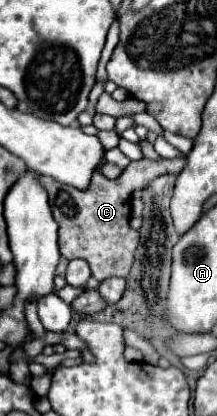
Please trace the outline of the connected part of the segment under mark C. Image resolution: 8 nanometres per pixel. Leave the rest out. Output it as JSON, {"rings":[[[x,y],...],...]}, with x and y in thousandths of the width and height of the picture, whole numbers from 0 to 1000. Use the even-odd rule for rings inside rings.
{"rings":[[[654,382],[654,387],[599,392],[599,397],[562,411],[562,421],[553,421],[544,430],[498,430],[498,425],[479,425],[461,411],[442,411],[433,425],[424,425],[415,450],[387,454],[387,459],[359,459],[359,454],[341,454],[341,450],[323,450],[323,445],[286,445],[286,440],[267,440],[267,435],[240,430],[240,425],[184,425],[184,435],[194,435],[194,445],[212,450],[221,474],[230,474],[240,517],[249,517],[258,536],[276,541],[276,550],[267,550],[276,613],[304,618],[304,623],[359,623],[359,618],[369,618],[369,623],[406,627],[415,651],[424,651],[424,666],[452,671],[452,675],[470,675],[461,690],[452,690],[461,704],[452,704],[442,695],[387,695],[378,714],[359,714],[359,719],[332,724],[332,743],[350,743],[350,748],[378,752],[378,757],[424,757],[424,752],[470,748],[498,728],[516,733],[516,728],[535,728],[535,724],[562,714],[571,690],[581,690],[581,675],[553,671],[553,666],[581,666],[581,661],[599,656],[599,642],[608,642],[618,613],[627,613],[627,594],[645,589],[645,560],[599,546],[599,478],[608,478],[608,464],[636,459],[636,454],[673,454],[673,450],[682,450],[719,425],[737,425],[737,421],[765,421],[765,416],[820,421],[820,416],[848,406],[848,397],[857,397],[848,382],[765,382],[765,387]]]}

